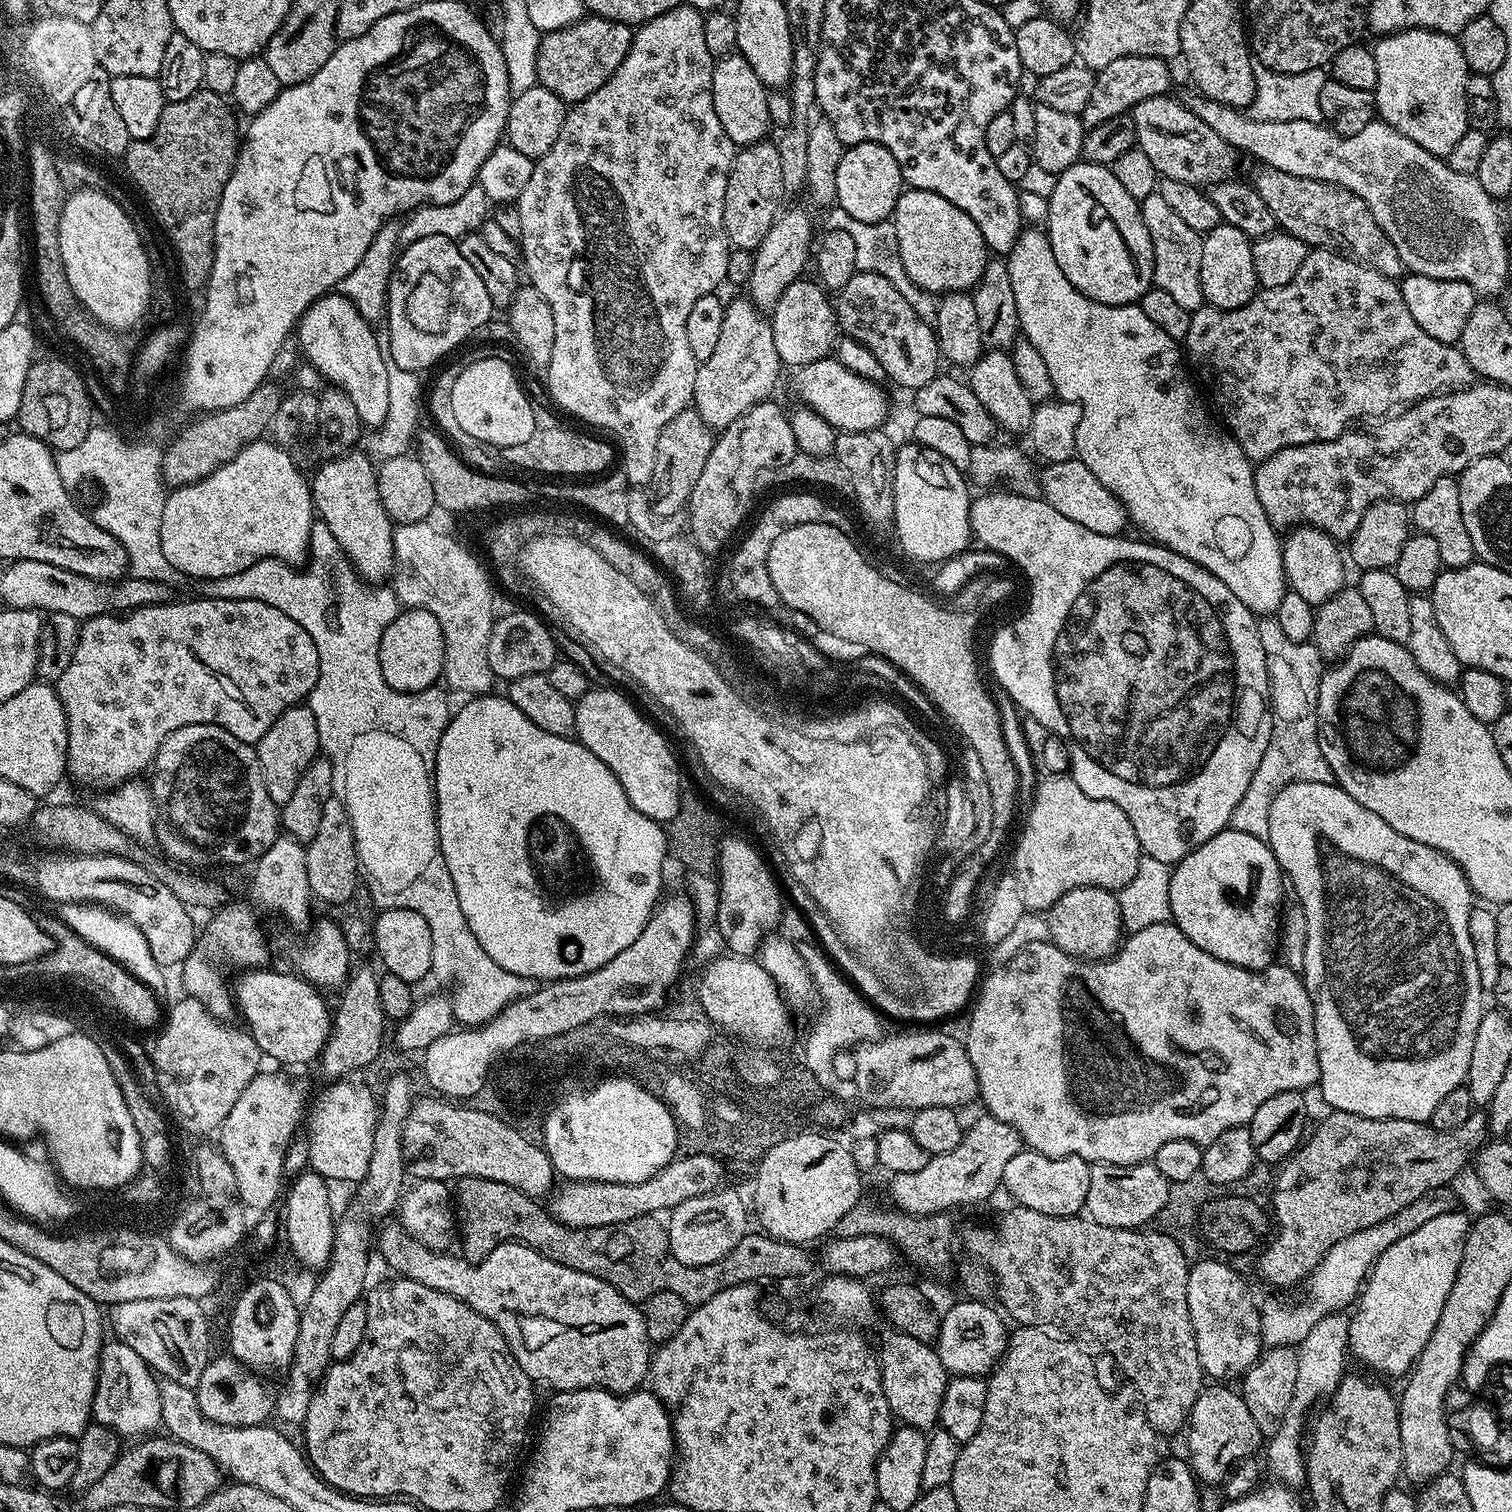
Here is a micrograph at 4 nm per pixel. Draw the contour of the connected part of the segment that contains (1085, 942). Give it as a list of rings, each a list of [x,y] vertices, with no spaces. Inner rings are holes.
[[[1094,886],[1066,890],[1066,894],[1048,908],[1046,927],[1050,930],[1051,943],[1058,945],[1066,954],[1086,960],[1109,959],[1120,947],[1124,932],[1117,893]]]

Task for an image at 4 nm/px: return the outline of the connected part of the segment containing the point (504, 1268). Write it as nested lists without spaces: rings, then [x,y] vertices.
[[[384,1222],[379,1225],[378,1231],[374,1236],[374,1248],[378,1256],[380,1252],[381,1258],[396,1271],[393,1273],[397,1277],[413,1280],[414,1282],[422,1282],[422,1286],[430,1286],[434,1290],[442,1290],[442,1294],[450,1294],[454,1298],[458,1298],[466,1306],[470,1306],[470,1310],[482,1314],[482,1318],[490,1321],[503,1334],[504,1341],[510,1346],[510,1350],[514,1354],[518,1366],[522,1366],[522,1370],[534,1382],[545,1380],[552,1387],[552,1390],[556,1392],[569,1392],[570,1390],[578,1390],[579,1388],[605,1388],[607,1392],[627,1394],[637,1391],[643,1385],[640,1383],[643,1380],[645,1383],[649,1379],[654,1345],[646,1334],[644,1313],[633,1301],[627,1300],[614,1285],[609,1284],[608,1281],[602,1278],[591,1276],[582,1270],[574,1270],[570,1266],[562,1266],[558,1262],[546,1258],[538,1250],[531,1248],[529,1244],[517,1244],[515,1242],[500,1244],[485,1260],[477,1264],[470,1264],[464,1259],[463,1255],[455,1254],[456,1256],[451,1256],[451,1251],[426,1247],[422,1242],[418,1242],[410,1233],[406,1232],[399,1222]]]

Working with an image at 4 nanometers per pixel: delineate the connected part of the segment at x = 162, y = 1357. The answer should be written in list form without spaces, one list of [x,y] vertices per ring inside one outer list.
[[[138,1298],[138,1302],[111,1305],[112,1333],[138,1358],[142,1358],[157,1377],[178,1382],[178,1386],[195,1389],[202,1370],[206,1370],[212,1348],[205,1305],[194,1298]]]

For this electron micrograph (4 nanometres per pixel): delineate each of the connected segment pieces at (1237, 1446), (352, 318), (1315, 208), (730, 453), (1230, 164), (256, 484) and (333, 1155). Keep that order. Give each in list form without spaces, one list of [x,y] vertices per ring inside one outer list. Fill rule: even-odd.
[[[1220,1382],[1209,1383],[1201,1391],[1200,1397],[1194,1402],[1186,1425],[1186,1433],[1188,1432],[1188,1453],[1186,1453],[1186,1459],[1192,1465],[1197,1481],[1203,1482],[1208,1486],[1219,1485],[1240,1461],[1255,1457],[1257,1455],[1255,1452],[1259,1448],[1261,1451],[1262,1448],[1260,1431],[1254,1422],[1254,1417],[1250,1414],[1249,1408],[1246,1406],[1243,1395],[1237,1389],[1235,1392],[1232,1388],[1224,1387],[1228,1386]]]
[[[333,290],[319,296],[311,306],[304,311],[300,323],[294,329],[294,340],[300,343],[304,351],[303,359],[316,369],[321,377],[328,379],[329,385],[341,388],[346,394],[350,394],[350,402],[358,406],[358,418],[361,425],[379,426],[386,422],[386,410],[390,408],[390,374],[388,373],[389,361],[386,359],[382,340],[372,333],[373,325],[350,302],[350,298],[340,295],[339,291]]]
[[[1267,166],[1259,170],[1261,172],[1254,179],[1255,190],[1283,231],[1312,248],[1331,248],[1353,260],[1359,260],[1383,276],[1400,278],[1405,275],[1406,269],[1394,242],[1390,242],[1382,226],[1374,222],[1370,206],[1366,206],[1358,194],[1337,184],[1327,184],[1314,178],[1298,178]]]
[[[769,398],[746,410],[746,414],[734,418],[734,422],[730,422],[730,426],[722,429],[712,441],[710,458],[706,458],[706,467],[702,469],[686,505],[688,524],[692,527],[691,543],[697,544],[705,554],[722,551],[724,543],[743,522],[752,504],[756,483],[761,479],[760,468],[764,468],[772,456],[784,460],[784,456],[794,458],[797,454],[789,413],[783,412],[774,401]]]
[[[1165,94],[1146,98],[1142,102],[1138,102],[1136,108],[1131,109],[1130,115],[1136,131],[1136,147],[1142,150],[1142,154],[1147,154],[1150,162],[1154,162],[1157,173],[1163,179],[1177,180],[1197,186],[1211,186],[1229,179],[1235,173],[1232,171],[1236,168],[1237,149],[1222,142],[1222,138],[1218,138],[1218,134],[1214,134],[1214,130],[1210,130],[1210,126],[1206,126],[1202,122],[1202,118],[1198,118],[1198,114],[1194,114],[1187,103],[1179,104],[1170,97],[1171,95]]]
[[[261,438],[244,445],[232,460],[209,472],[206,478],[173,487],[164,497],[160,519],[160,541],[166,562],[170,562],[181,577],[193,576],[196,582],[242,574],[242,570],[254,566],[254,562],[269,558],[293,566],[303,565],[310,556],[314,509],[309,481],[306,476],[304,480],[296,464],[279,444]]]
[[[332,1082],[320,1096],[316,1113],[306,1128],[309,1138],[309,1165],[329,1181],[336,1179],[359,1182],[368,1173],[374,1150],[374,1134],[378,1119],[378,1104],[368,1092],[359,1092],[352,1082]]]

